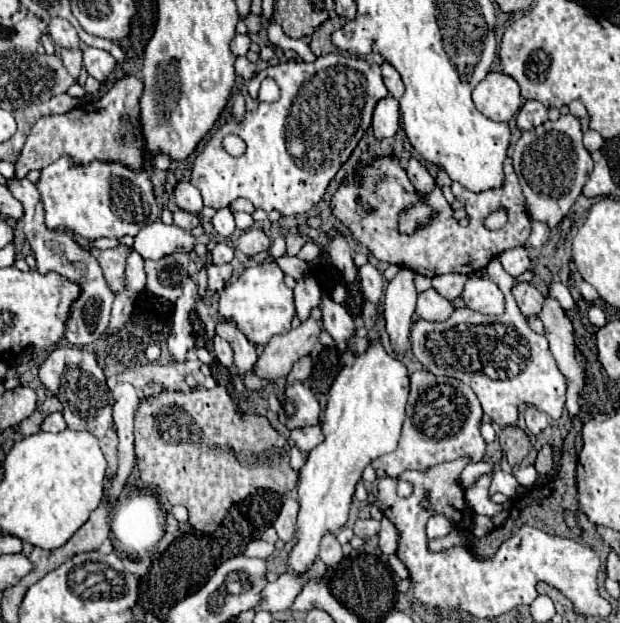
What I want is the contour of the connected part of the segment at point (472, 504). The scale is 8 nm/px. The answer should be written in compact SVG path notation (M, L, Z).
M485 474L479 478L479 482L471 488L465 490L465 498L467 498L467 504L471 510L475 510L477 514L485 514L485 516L495 516L499 512L505 510L503 504L497 504L497 502L491 502L489 500L489 484L491 484L491 474Z

